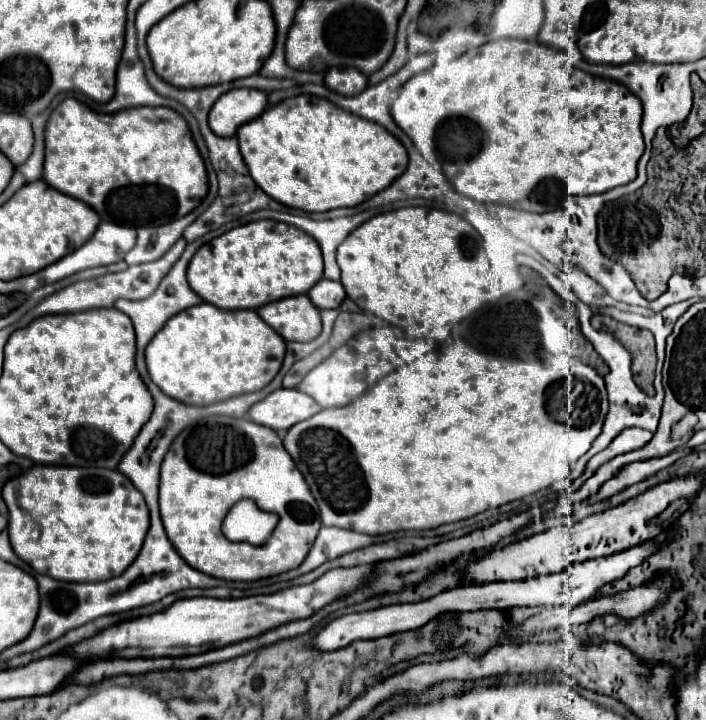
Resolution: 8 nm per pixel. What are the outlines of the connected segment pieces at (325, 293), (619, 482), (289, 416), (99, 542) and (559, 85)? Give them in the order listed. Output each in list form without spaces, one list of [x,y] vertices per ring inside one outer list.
[[[320,279],[310,291],[308,297],[314,301],[318,309],[338,309],[340,303],[346,299],[344,287],[338,281]]]
[[[680,447],[680,449],[676,449],[676,451],[672,451],[672,453],[664,455],[664,457],[646,459],[646,461],[638,461],[638,463],[628,463],[628,465],[624,465],[612,479],[608,479],[608,481],[598,489],[598,493],[592,495],[586,503],[604,501],[604,499],[616,495],[618,491],[624,491],[626,487],[630,487],[630,485],[634,485],[634,483],[638,483],[638,481],[644,481],[646,477],[650,477],[650,475],[658,473],[660,469],[672,465],[676,459],[680,459],[680,457],[688,455],[688,453],[690,453],[690,449]]]
[[[278,389],[250,407],[250,419],[274,431],[290,429],[302,419],[312,417],[322,407],[300,389]]]
[[[33,465],[24,471],[22,475],[10,479],[4,489],[2,489],[2,497],[6,501],[8,507],[8,537],[10,537],[10,545],[14,549],[14,553],[28,563],[36,573],[48,575],[48,577],[56,577],[58,581],[76,581],[76,583],[84,583],[84,581],[106,581],[112,579],[116,575],[120,575],[138,555],[144,537],[148,533],[150,527],[150,517],[148,517],[148,507],[146,501],[142,497],[142,493],[132,485],[130,479],[126,479],[120,471],[112,471],[112,469],[98,469],[98,467],[58,467],[58,465]]]
[[[500,39],[472,47],[458,59],[432,65],[402,85],[398,97],[392,101],[392,117],[414,145],[418,145],[418,151],[436,153],[448,181],[458,193],[474,201],[500,203],[532,213],[560,207],[566,195],[606,193],[634,181],[638,159],[644,153],[640,131],[642,101],[618,81],[560,63],[556,49],[548,45],[530,41],[532,45],[528,47],[532,53],[538,55],[542,51],[546,57],[522,59],[512,57],[514,49],[510,43],[514,45],[514,41]]]

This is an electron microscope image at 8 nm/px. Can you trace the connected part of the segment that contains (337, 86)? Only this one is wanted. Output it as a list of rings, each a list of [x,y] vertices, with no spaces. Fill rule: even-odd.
[[[328,69],[324,75],[324,85],[342,95],[358,95],[368,87],[368,77],[358,69]]]

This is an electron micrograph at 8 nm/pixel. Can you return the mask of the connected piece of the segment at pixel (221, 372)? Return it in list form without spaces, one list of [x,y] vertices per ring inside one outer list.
[[[200,303],[170,317],[146,347],[152,381],[170,397],[190,405],[210,405],[266,387],[280,371],[286,343],[256,311],[226,311]]]

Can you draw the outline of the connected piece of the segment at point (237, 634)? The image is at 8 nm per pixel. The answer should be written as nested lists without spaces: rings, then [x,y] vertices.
[[[370,565],[350,567],[350,569],[332,569],[324,573],[320,579],[308,585],[288,587],[272,595],[254,595],[242,599],[210,599],[210,597],[194,597],[194,599],[178,599],[170,607],[160,613],[136,617],[130,621],[122,621],[98,631],[94,637],[82,639],[76,645],[62,649],[62,655],[78,657],[78,661],[98,661],[98,659],[154,659],[154,657],[178,657],[178,655],[198,655],[206,649],[216,649],[222,645],[230,645],[230,641],[242,641],[242,637],[256,637],[274,625],[282,625],[282,621],[294,621],[310,617],[314,611],[322,609],[334,597],[346,593],[346,589],[354,589],[358,585],[358,577],[362,573],[370,573]]]

